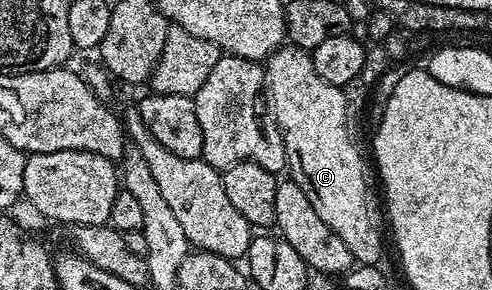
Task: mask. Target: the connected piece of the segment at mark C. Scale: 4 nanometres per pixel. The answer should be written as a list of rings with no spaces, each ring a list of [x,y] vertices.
[[[283,46],[276,49],[270,56],[267,56],[264,61],[264,95],[269,115],[276,122],[276,126],[282,132],[282,137],[284,138],[289,179],[294,180],[296,186],[300,186],[300,190],[304,190],[304,194],[308,194],[308,202],[312,202],[316,214],[320,214],[320,219],[326,225],[332,226],[332,234],[340,234],[340,238],[344,241],[344,246],[348,246],[348,250],[352,250],[352,258],[358,264],[377,265],[379,263],[378,259],[382,256],[382,236],[374,229],[374,224],[370,221],[370,208],[366,205],[366,172],[362,169],[361,154],[354,149],[354,144],[356,144],[355,137],[350,136],[346,129],[346,103],[344,102],[342,89],[332,86],[332,82],[324,82],[324,78],[320,78],[320,74],[316,74],[314,57],[307,49]]]

